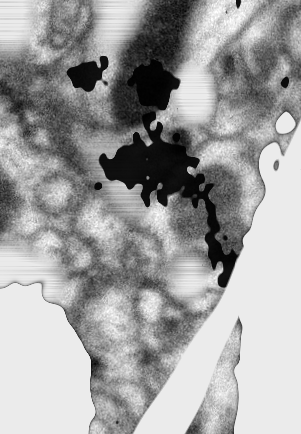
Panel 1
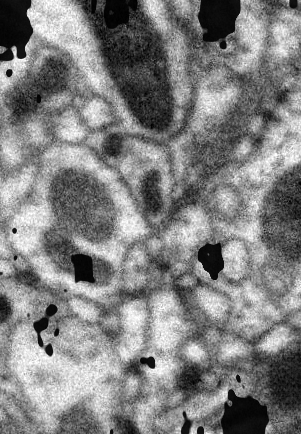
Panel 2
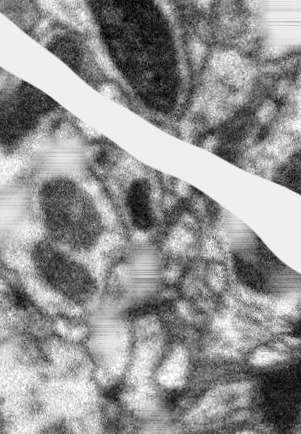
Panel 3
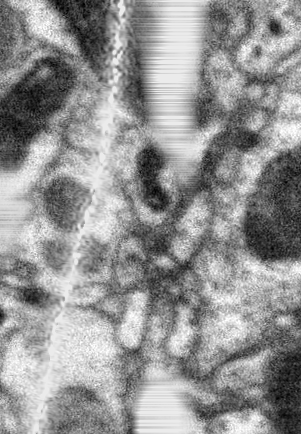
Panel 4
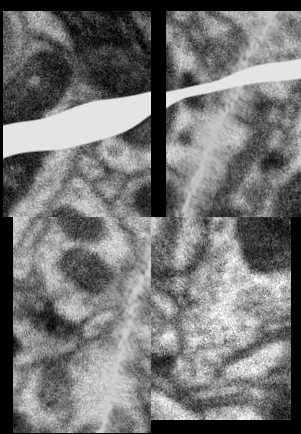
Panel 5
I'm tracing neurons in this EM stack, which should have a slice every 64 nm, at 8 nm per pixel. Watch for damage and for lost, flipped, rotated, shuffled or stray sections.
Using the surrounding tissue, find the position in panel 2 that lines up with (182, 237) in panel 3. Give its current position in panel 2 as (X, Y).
(192, 223)

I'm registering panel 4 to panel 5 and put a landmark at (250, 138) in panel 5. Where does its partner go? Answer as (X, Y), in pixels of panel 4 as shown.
(231, 121)

